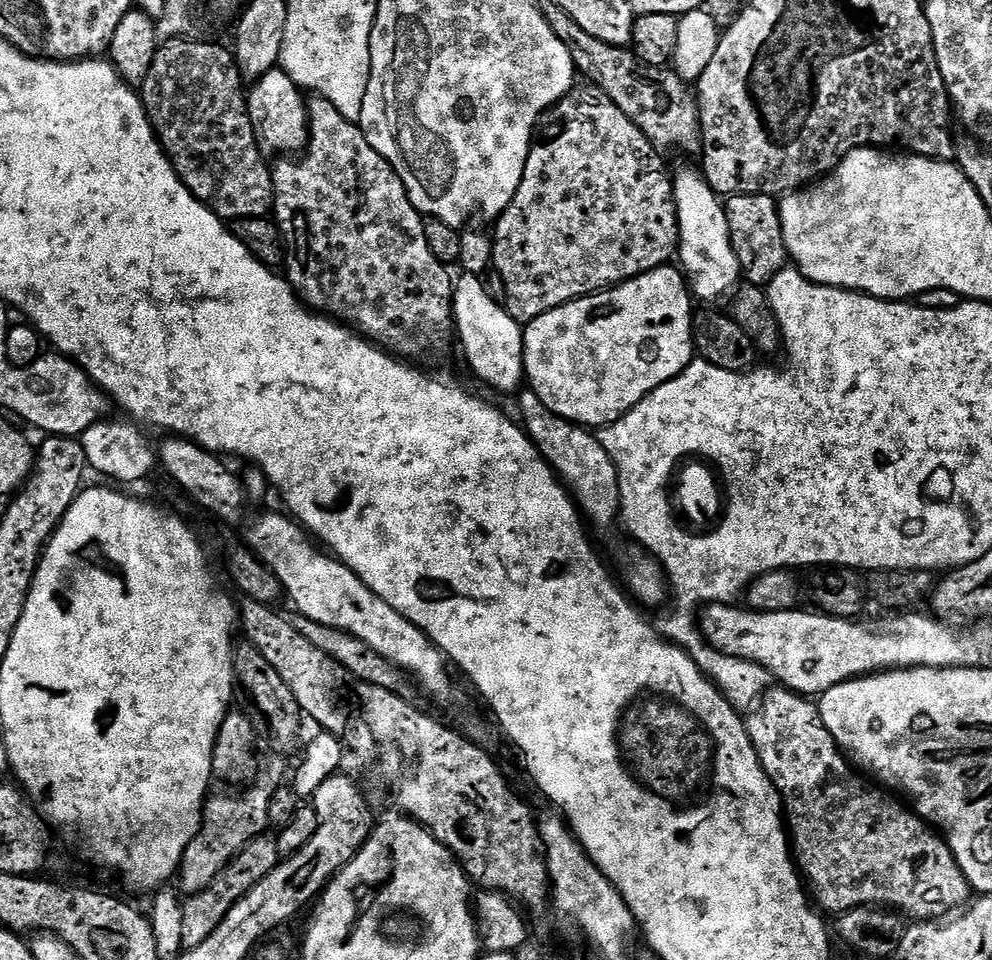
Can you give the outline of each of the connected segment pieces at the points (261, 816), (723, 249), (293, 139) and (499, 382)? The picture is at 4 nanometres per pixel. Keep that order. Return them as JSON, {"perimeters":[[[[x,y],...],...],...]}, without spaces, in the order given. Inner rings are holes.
{"perimeters":[[[[272,754],[269,757],[265,764],[263,761],[257,767],[251,783],[244,786],[249,786],[249,788],[228,790],[232,792],[226,793],[225,796],[212,794],[205,799],[204,817],[200,823],[198,834],[194,834],[190,846],[186,846],[180,859],[178,869],[180,886],[178,885],[178,888],[181,893],[201,892],[245,845],[269,831],[267,810],[276,788],[285,783],[284,771],[287,770],[287,762],[289,762],[283,755]],[[240,790],[241,792],[236,792]]],[[[692,168],[675,173],[672,193],[676,199],[676,217],[680,227],[678,264],[689,289],[697,301],[720,300],[724,295],[725,299],[741,283],[742,273],[738,254],[734,254],[730,242],[730,226],[726,222],[721,197],[717,196],[703,175]]],[[[279,66],[271,68],[247,89],[248,117],[265,157],[300,154],[308,147],[308,108],[302,89]]],[[[461,273],[452,290],[453,323],[466,360],[477,378],[500,391],[515,393],[524,380],[524,331],[492,295],[481,277]]]]}

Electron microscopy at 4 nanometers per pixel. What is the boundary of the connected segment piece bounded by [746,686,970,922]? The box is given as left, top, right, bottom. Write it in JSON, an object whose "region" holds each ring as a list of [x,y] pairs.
{"region":[[[783,686],[769,687],[768,691],[760,697],[760,703],[755,705],[751,712],[747,713],[746,723],[748,736],[752,739],[754,750],[762,762],[762,770],[770,778],[770,782],[776,786],[776,791],[779,792],[781,801],[786,805],[786,824],[790,829],[790,847],[794,853],[794,859],[802,873],[803,879],[806,881],[807,887],[810,889],[811,895],[814,897],[815,903],[825,913],[839,914],[848,912],[851,908],[879,906],[884,910],[895,910],[913,921],[923,922],[926,920],[940,920],[949,914],[955,913],[957,910],[963,909],[969,903],[970,889],[968,879],[962,874],[962,870],[958,866],[950,846],[944,841],[944,837],[925,824],[912,811],[911,807],[905,806],[899,799],[893,798],[887,791],[881,790],[875,783],[869,782],[863,775],[858,774],[857,769],[849,763],[844,753],[840,751],[840,748],[834,742],[830,730],[826,730],[826,726],[820,717],[819,707],[809,697],[801,696],[799,692],[794,692],[791,688]]]}

